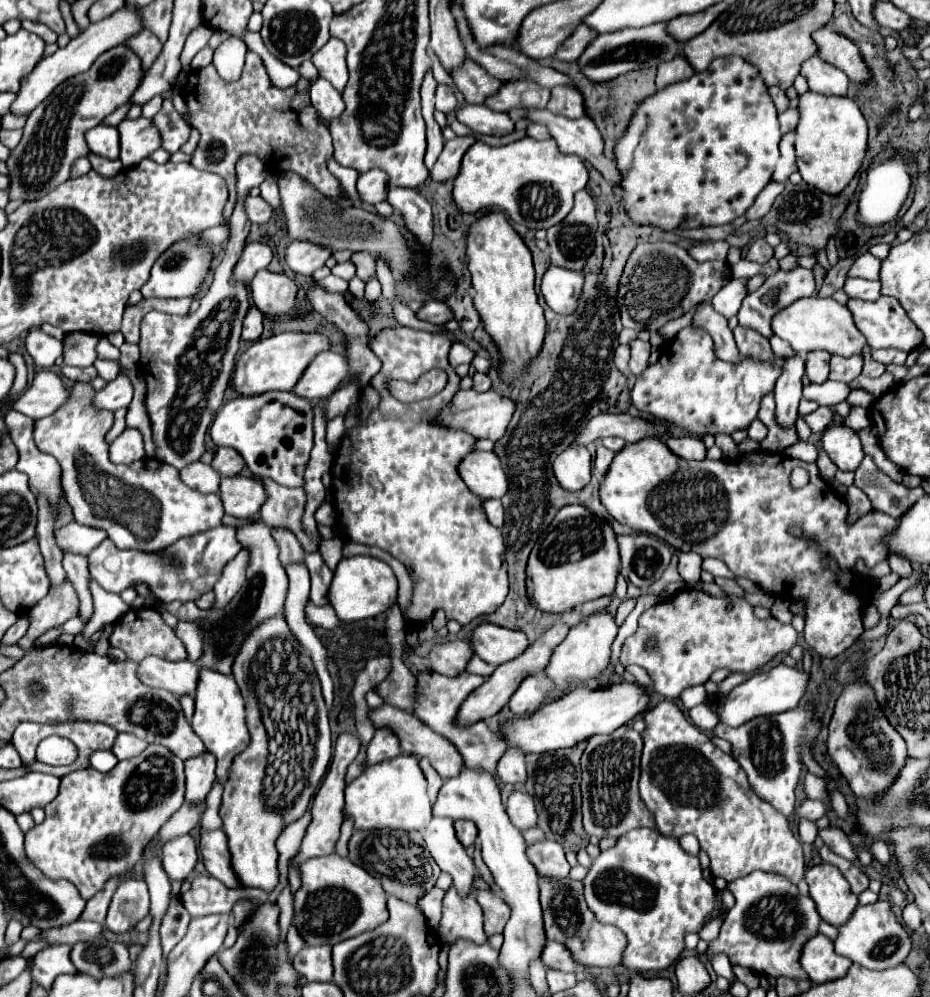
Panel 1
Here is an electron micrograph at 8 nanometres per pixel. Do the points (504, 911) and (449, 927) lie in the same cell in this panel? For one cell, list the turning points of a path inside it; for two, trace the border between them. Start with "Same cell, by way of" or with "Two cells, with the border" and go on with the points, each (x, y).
Two cells, with the border (475, 895), (478, 904), (480, 904), (483, 910), (484, 932), (486, 932), (486, 934), (489, 937)

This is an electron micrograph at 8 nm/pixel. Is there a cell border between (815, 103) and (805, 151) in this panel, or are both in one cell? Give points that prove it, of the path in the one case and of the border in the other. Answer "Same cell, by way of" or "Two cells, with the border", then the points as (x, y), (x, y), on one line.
Same cell, by way of (809, 127)

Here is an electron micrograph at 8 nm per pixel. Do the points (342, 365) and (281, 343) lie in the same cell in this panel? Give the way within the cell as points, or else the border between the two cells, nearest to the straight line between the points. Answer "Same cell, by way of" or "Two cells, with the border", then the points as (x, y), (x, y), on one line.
Two cells, with the border (292, 391), (298, 383), (300, 376), (303, 375), (308, 367), (308, 364), (311, 364), (313, 357), (329, 349)

